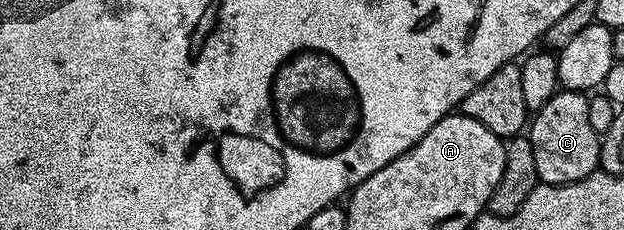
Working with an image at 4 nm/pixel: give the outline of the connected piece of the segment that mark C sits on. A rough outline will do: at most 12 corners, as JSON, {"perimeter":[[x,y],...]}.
{"perimeter":[[559,89],[528,126],[539,183],[599,169],[589,97]]}

